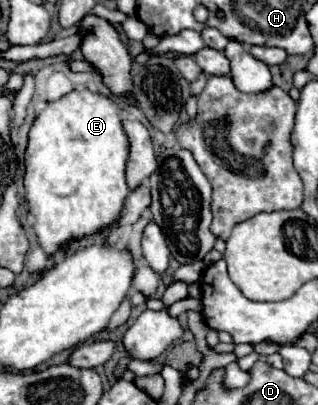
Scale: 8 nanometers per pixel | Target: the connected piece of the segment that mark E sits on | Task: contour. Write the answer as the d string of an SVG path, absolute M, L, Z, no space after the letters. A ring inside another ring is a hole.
M89 90L71 92L37 116L29 132L25 154L25 200L35 216L33 228L47 256L69 246L71 238L103 236L121 216L123 200L129 194L125 164L129 142L119 118L119 106Z

